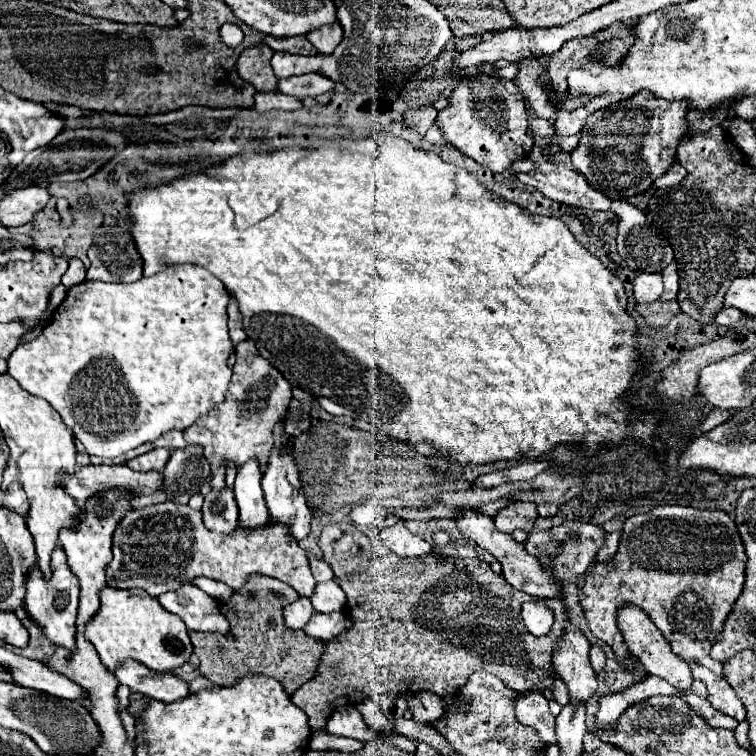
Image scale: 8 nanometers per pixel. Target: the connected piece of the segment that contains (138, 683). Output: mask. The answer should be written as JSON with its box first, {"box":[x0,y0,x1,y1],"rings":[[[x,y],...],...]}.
{"box":[114,660,188,702],"rings":[[[136,660],[120,662],[114,670],[114,676],[120,684],[128,686],[130,692],[140,692],[148,698],[160,702],[174,702],[188,696],[188,684],[172,672],[154,672]]]}

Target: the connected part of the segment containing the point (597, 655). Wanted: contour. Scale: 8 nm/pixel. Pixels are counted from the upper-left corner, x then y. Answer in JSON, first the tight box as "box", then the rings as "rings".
{"box":[590,644,606,674],"rings":[[[592,644],[590,646],[590,664],[592,664],[592,668],[594,668],[596,674],[602,672],[602,668],[606,664],[606,652],[602,650],[600,644]]]}

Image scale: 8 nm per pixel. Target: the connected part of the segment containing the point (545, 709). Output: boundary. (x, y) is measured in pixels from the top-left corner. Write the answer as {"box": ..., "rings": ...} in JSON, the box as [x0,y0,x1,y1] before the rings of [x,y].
{"box":[516,692,556,744],"rings":[[[541,692],[519,696],[516,700],[516,716],[522,724],[532,726],[540,734],[542,742],[552,744],[552,740],[556,740],[554,716],[550,714],[548,701],[544,701]]]}

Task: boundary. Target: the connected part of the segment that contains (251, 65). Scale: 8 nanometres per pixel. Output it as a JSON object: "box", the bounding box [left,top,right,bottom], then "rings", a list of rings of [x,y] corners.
{"box":[238,46,278,92],"rings":[[[270,46],[246,48],[238,58],[238,74],[254,84],[258,92],[278,92],[278,78],[272,72],[270,58],[274,50]]]}

